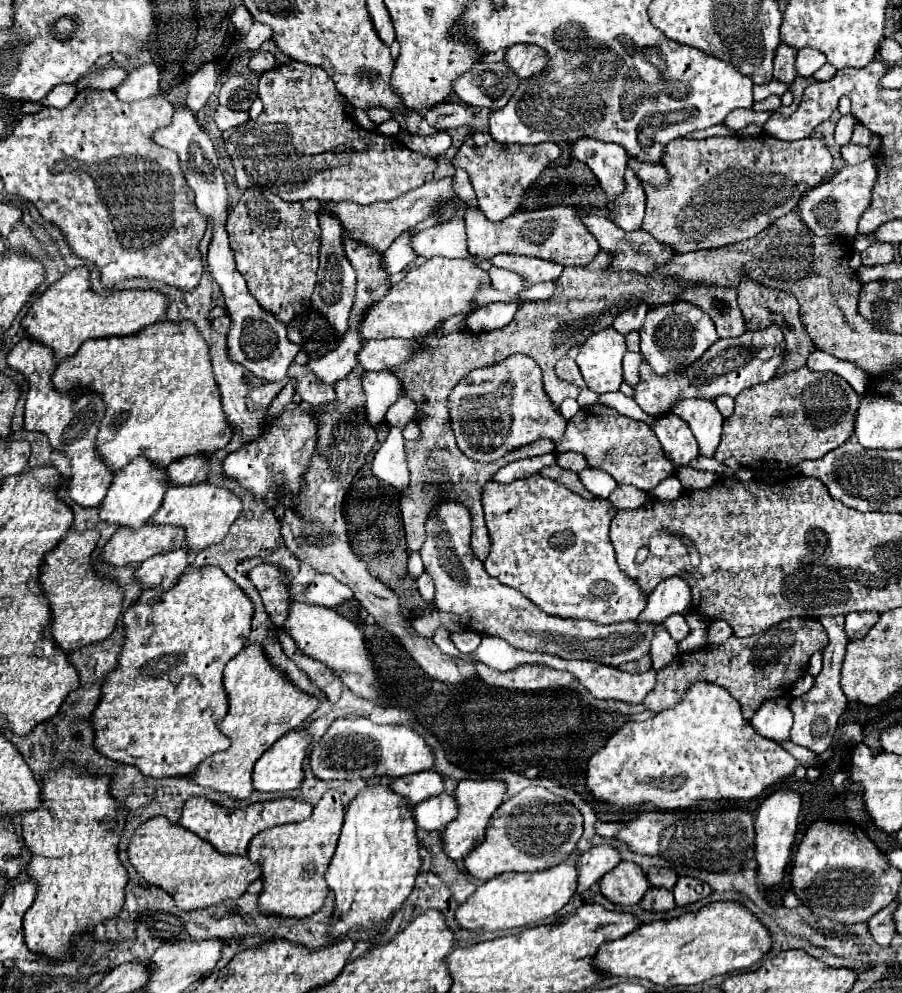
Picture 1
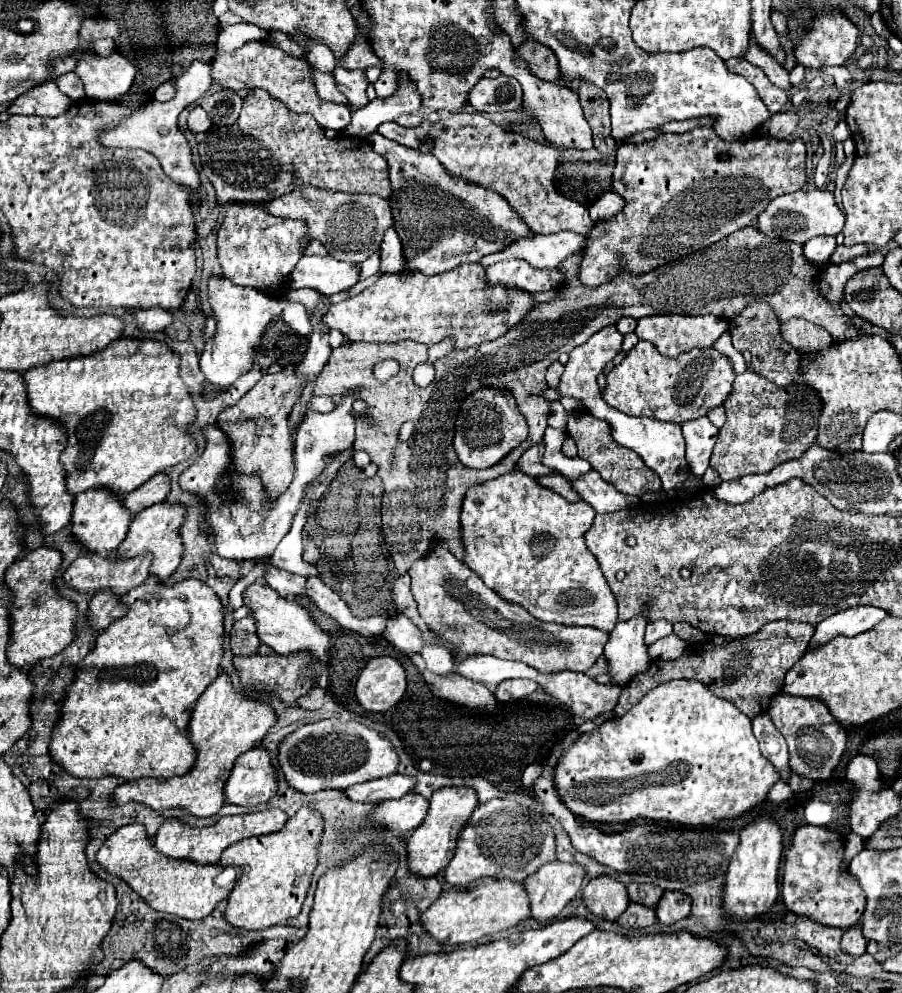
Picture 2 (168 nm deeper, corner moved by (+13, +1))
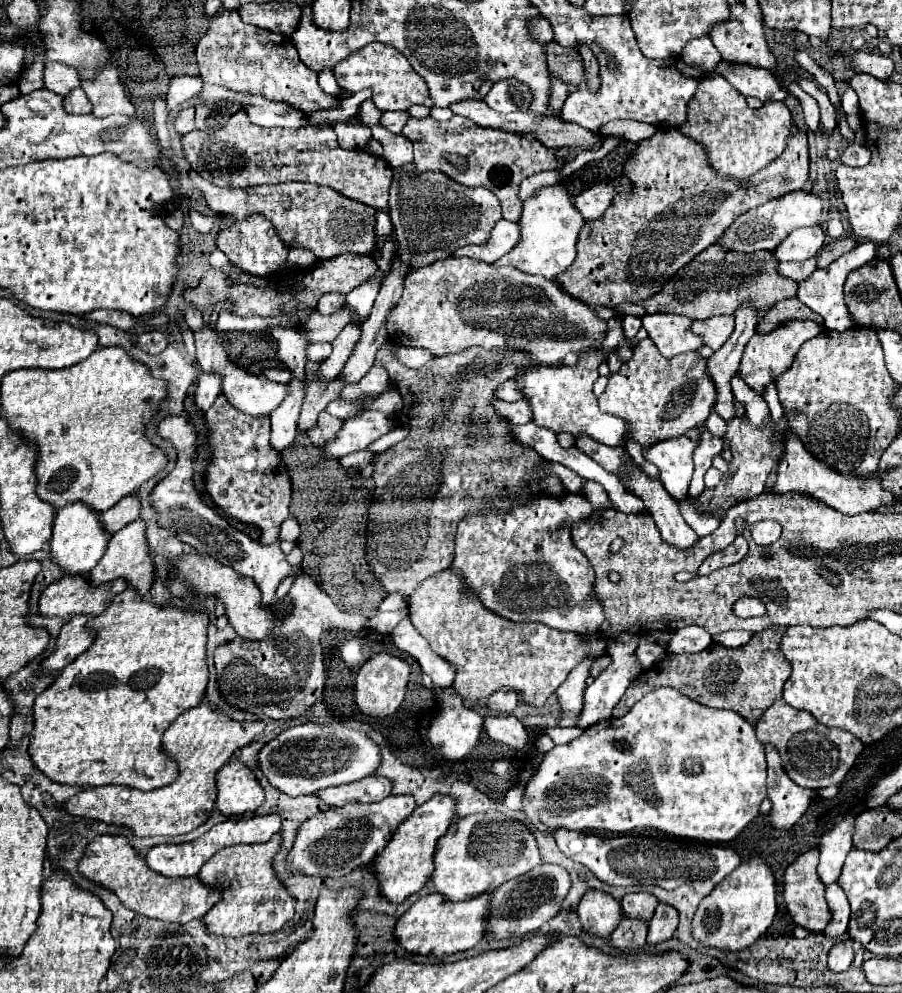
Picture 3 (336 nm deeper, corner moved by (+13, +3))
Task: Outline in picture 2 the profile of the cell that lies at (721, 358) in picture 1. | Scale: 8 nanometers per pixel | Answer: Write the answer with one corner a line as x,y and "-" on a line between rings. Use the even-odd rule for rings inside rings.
640,341
626,359
606,375
602,399
626,415
644,415
658,421
682,425
690,419
704,417
728,397
736,375
730,361
716,349
692,349
680,357
660,355
652,343

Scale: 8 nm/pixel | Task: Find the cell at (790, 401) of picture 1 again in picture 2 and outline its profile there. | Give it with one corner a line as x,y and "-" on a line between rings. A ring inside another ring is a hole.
746,369
742,375
736,377
734,387
724,401
724,409
726,409
726,423
720,429
714,453
710,458
710,466
718,471
722,481
738,479
750,473
768,473
776,465
800,457
810,445
816,443
818,417
820,417
822,405
820,405
816,391
812,391
810,387
802,383
776,387
768,379

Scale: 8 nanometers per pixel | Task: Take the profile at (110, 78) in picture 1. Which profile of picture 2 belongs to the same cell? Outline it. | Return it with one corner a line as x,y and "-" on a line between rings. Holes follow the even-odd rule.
64,73
56,79
56,85
62,93
66,93
70,99
82,99
84,97
84,87
82,87
82,81
78,79
76,73

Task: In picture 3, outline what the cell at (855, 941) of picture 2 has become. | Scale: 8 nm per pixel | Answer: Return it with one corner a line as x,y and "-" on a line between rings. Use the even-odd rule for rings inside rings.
844,939
844,941
838,941
830,953
828,953
828,967
832,971
846,971
852,961
854,961
854,941
852,939

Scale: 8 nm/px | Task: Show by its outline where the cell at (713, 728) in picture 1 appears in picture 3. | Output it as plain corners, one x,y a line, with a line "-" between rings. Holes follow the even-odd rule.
658,687
650,691
646,697
642,697
624,717
614,717
606,721
598,721
590,725
580,737
566,745
556,745
554,749
544,753
544,759
538,767
538,775
526,785
524,795
524,811
526,817
532,821
532,825
542,833
554,833
554,829
564,827
570,831
610,831
610,833
628,833
632,829
646,829
654,827
674,837
694,839
694,841
712,841
712,843
726,843
734,839
758,813
760,803
766,799
766,757
764,757
764,745
760,745
754,727
732,709
712,709
708,705
702,705
688,695
680,693
674,687

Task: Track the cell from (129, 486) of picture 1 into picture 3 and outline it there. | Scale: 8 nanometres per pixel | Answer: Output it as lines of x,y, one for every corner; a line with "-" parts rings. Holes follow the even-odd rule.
74,503
58,509
50,539
50,553
66,573
88,573
102,559
112,533
108,533
100,521
100,513
92,511
84,503

